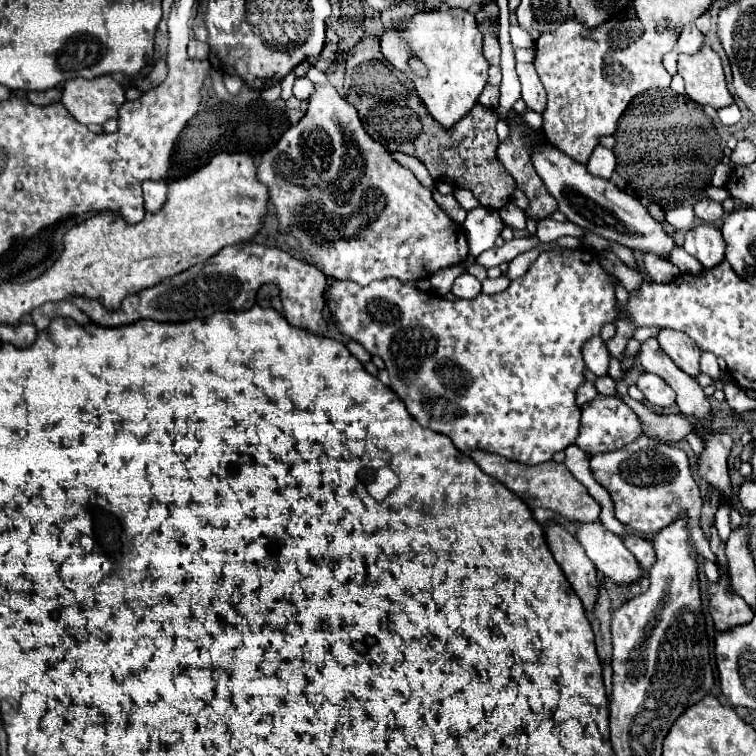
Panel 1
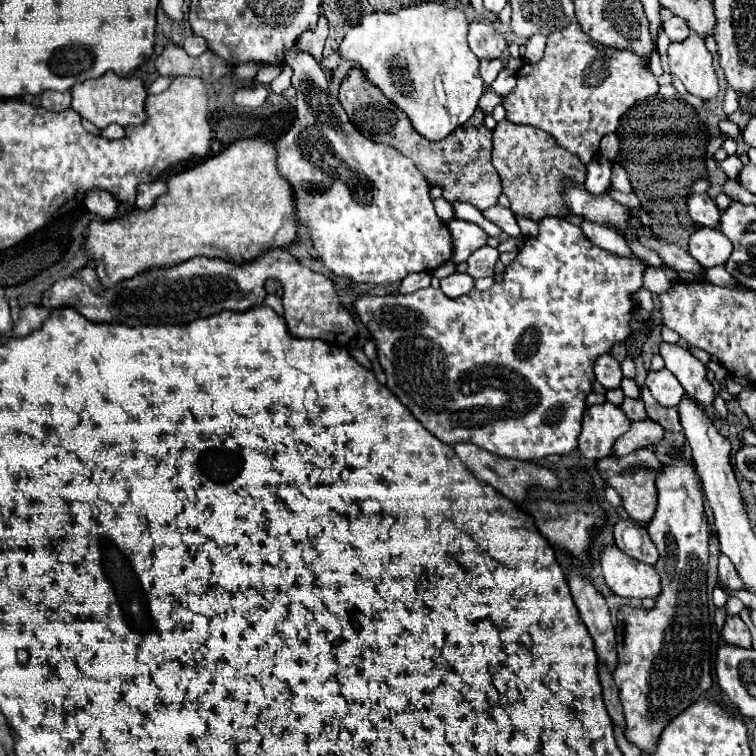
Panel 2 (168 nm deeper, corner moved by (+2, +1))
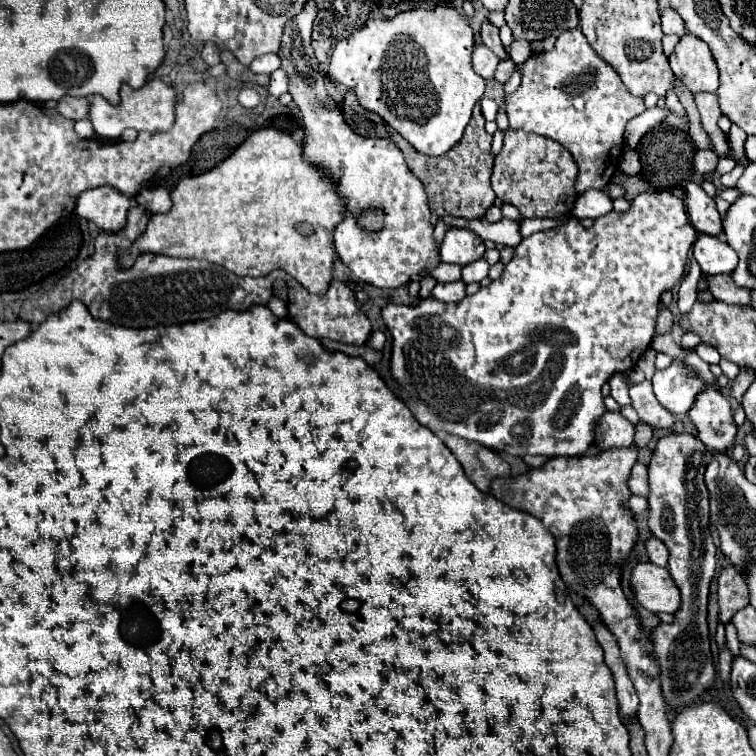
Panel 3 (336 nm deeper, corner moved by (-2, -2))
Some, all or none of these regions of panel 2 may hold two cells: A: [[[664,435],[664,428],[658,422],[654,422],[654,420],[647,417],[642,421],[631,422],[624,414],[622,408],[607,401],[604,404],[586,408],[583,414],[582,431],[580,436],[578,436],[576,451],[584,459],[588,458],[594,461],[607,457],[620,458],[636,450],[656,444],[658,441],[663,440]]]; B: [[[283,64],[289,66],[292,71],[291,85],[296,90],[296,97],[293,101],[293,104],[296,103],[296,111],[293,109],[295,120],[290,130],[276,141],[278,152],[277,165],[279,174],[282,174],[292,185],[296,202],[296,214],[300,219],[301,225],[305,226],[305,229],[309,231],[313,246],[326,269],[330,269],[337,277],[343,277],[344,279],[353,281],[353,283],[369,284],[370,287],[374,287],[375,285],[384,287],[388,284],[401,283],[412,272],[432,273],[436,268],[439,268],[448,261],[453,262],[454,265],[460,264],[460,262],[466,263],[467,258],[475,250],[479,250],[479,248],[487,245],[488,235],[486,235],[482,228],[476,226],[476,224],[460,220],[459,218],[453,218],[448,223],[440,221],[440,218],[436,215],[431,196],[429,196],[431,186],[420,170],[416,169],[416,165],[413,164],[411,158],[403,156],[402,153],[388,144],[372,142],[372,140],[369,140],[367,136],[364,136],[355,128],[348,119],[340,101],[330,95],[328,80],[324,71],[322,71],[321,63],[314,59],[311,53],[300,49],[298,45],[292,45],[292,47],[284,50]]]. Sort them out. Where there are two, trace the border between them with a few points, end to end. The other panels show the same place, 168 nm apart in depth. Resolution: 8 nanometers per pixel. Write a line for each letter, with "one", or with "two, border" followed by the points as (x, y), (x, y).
A: two, border (631, 422), (629, 428), (614, 441), (610, 450), (611, 456)
B: two, border (446, 223), (445, 226), (450, 232), (451, 260)

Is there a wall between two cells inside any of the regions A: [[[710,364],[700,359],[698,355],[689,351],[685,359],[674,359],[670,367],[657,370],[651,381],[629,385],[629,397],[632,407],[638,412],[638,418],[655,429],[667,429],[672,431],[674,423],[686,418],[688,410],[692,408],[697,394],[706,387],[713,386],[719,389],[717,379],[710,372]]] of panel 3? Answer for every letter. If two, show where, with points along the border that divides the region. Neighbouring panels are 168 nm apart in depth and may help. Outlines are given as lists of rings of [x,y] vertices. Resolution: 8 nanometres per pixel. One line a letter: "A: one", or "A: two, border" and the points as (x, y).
A: two, border (651, 381), (653, 394), (657, 400), (669, 412), (680, 418)

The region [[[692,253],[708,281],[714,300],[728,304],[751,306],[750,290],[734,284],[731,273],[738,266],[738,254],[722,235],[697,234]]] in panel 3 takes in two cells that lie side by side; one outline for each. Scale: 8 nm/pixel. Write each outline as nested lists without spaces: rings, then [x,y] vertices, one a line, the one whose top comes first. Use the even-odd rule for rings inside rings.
[[[697,234],[692,253],[698,261],[702,274],[731,274],[738,266],[738,254],[728,245],[722,235]]]
[[[731,274],[706,275],[703,278],[708,281],[708,290],[714,300],[724,301],[728,304],[751,306],[750,290],[734,284]]]

